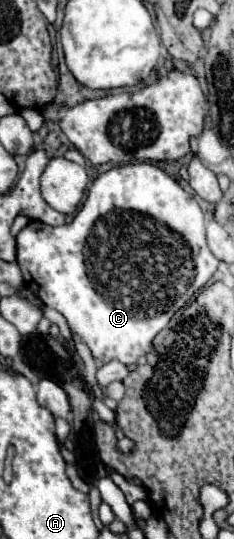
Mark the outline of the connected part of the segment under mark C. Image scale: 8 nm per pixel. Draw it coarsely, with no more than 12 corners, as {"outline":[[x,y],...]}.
{"outline":[[149,161],[16,237],[26,289],[136,365],[218,269]]}

